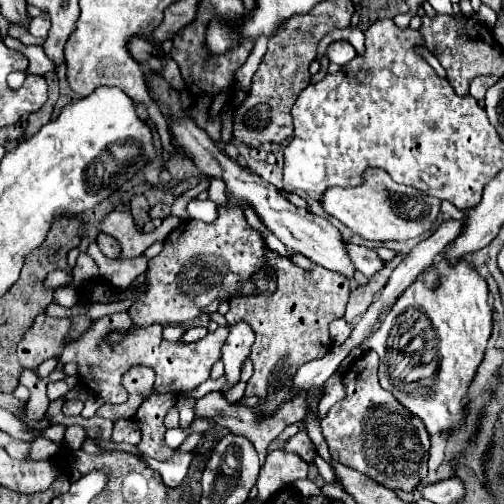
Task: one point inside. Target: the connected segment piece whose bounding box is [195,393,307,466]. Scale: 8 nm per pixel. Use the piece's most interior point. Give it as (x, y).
(261, 431)

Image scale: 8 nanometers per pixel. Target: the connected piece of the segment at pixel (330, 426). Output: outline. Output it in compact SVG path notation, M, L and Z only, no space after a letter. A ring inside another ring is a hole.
M367 351L351 365L343 377L347 397L329 409L321 421L321 431L333 461L367 475L383 487L413 491L427 477L429 435L421 419L411 415L379 385L377 367L379 359L375 351Z

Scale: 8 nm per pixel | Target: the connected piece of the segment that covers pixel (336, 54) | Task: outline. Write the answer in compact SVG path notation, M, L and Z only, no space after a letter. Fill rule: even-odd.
M337 41L337 43L331 43L325 51L323 57L327 57L331 63L337 63L339 67L349 63L353 57L357 55L357 51L347 43L347 41Z

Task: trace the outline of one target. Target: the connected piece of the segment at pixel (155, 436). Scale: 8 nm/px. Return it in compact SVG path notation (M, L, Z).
M153 393L137 411L135 421L139 427L143 427L143 441L139 443L139 449L147 457L155 457L159 461L167 461L175 451L165 447L163 437L165 437L165 425L163 417L165 413L175 405L175 395L171 393Z

